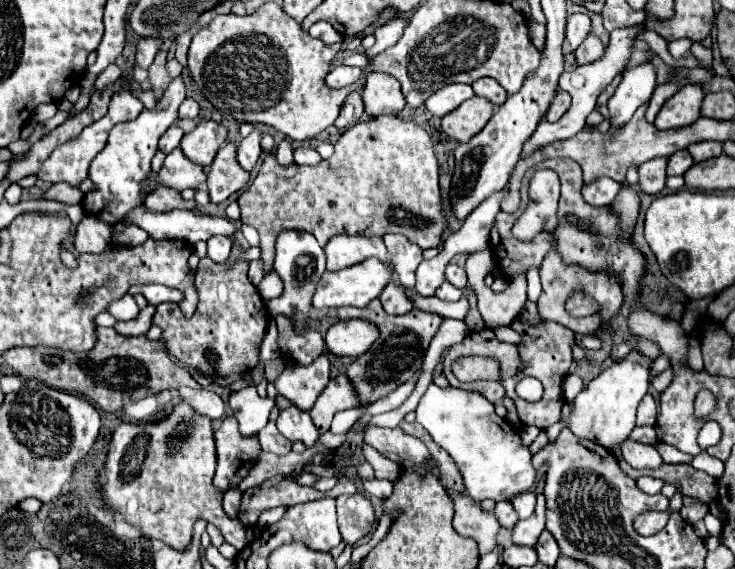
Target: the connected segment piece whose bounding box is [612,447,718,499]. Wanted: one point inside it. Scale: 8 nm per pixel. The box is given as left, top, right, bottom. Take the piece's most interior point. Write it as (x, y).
(697, 484)

